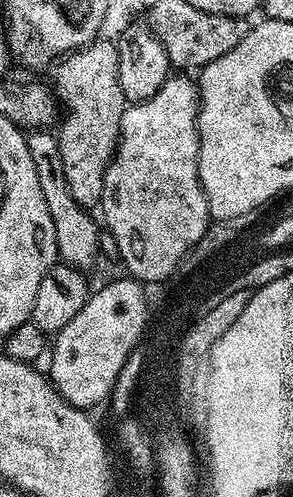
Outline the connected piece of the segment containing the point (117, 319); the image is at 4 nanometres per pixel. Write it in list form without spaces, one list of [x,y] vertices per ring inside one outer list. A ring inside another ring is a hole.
[[[132,277],[124,278],[113,279],[98,291],[96,288],[83,309],[79,309],[79,313],[75,313],[52,340],[47,355],[47,375],[57,388],[57,394],[73,407],[90,409],[110,398],[120,371],[146,332],[146,288]]]

